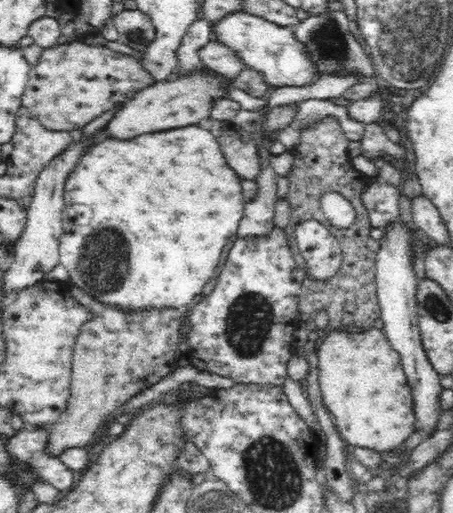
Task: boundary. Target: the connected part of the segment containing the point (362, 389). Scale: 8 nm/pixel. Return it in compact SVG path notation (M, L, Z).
M372 328L360 333L348 333L334 329L319 339L316 346L318 357L318 384L322 392L322 402L334 416L334 423L343 441L370 448L378 452L387 452L404 444L404 440L415 432L414 401L411 386L403 371L401 356L389 343L382 330Z

